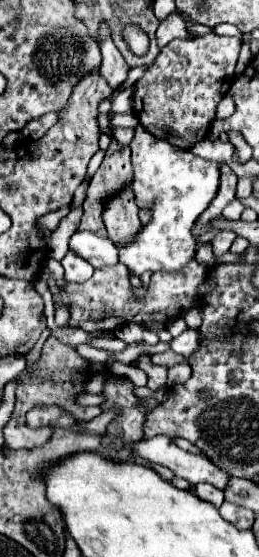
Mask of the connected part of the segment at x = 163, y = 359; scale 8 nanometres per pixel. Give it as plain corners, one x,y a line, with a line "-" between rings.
165,351
165,353
157,353
157,355
151,355
151,361
155,365
165,365
165,367
173,367
175,363
183,363
187,361
183,355
175,355
173,351

